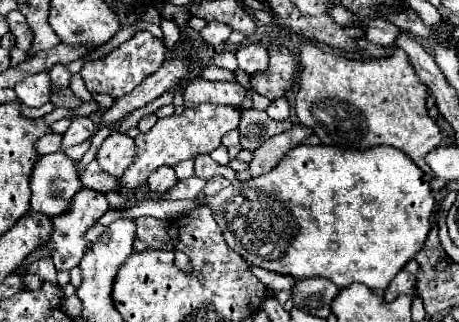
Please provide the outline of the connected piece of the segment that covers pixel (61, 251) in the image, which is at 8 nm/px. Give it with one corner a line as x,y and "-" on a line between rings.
84,187
74,197
74,203
72,203
70,211
66,211
64,215
54,217
54,235
48,241
48,245
52,247
52,261
54,261
58,271
70,271
70,269
78,267
78,263
80,263
80,259
84,255
84,249
86,249
86,241
82,239
82,235
94,225
94,221
98,217
102,217
108,211
108,207
110,205
108,205
102,191
94,191
94,189

